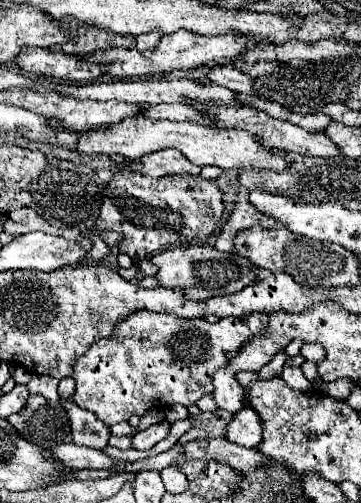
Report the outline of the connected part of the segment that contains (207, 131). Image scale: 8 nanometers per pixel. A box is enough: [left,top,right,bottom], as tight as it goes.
[77,118,291,172]

